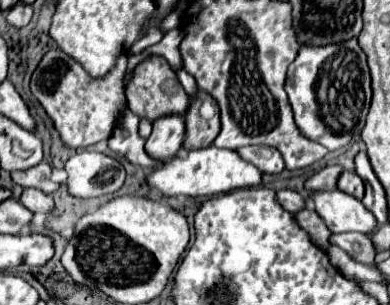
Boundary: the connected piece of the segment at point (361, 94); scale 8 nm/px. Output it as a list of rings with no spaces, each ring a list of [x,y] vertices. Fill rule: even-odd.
[[[352,38],[340,44],[326,46],[302,44],[298,58],[288,68],[286,92],[294,110],[296,126],[306,138],[326,146],[328,150],[340,150],[348,146],[350,140],[362,132],[372,100],[370,68],[366,64],[366,54],[358,46],[358,40]],[[324,78],[328,80],[328,94],[322,102],[318,98],[318,88]]]

